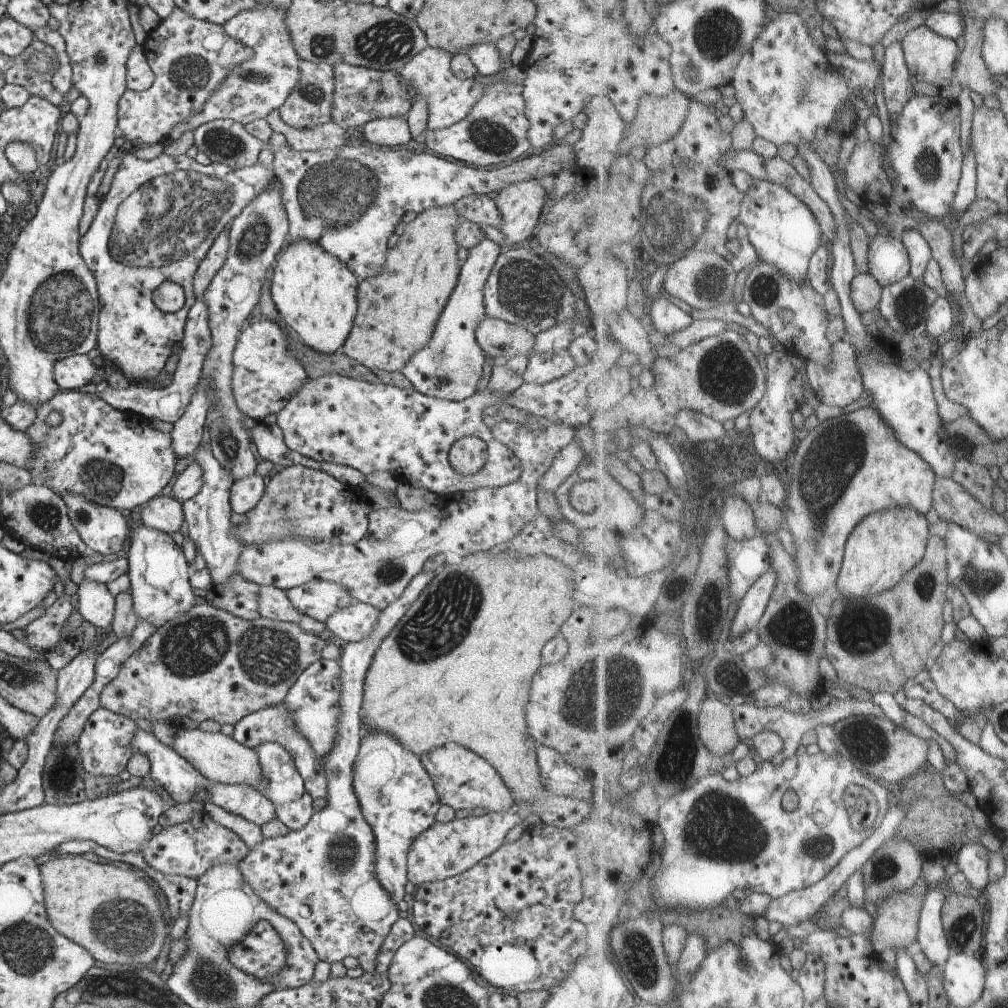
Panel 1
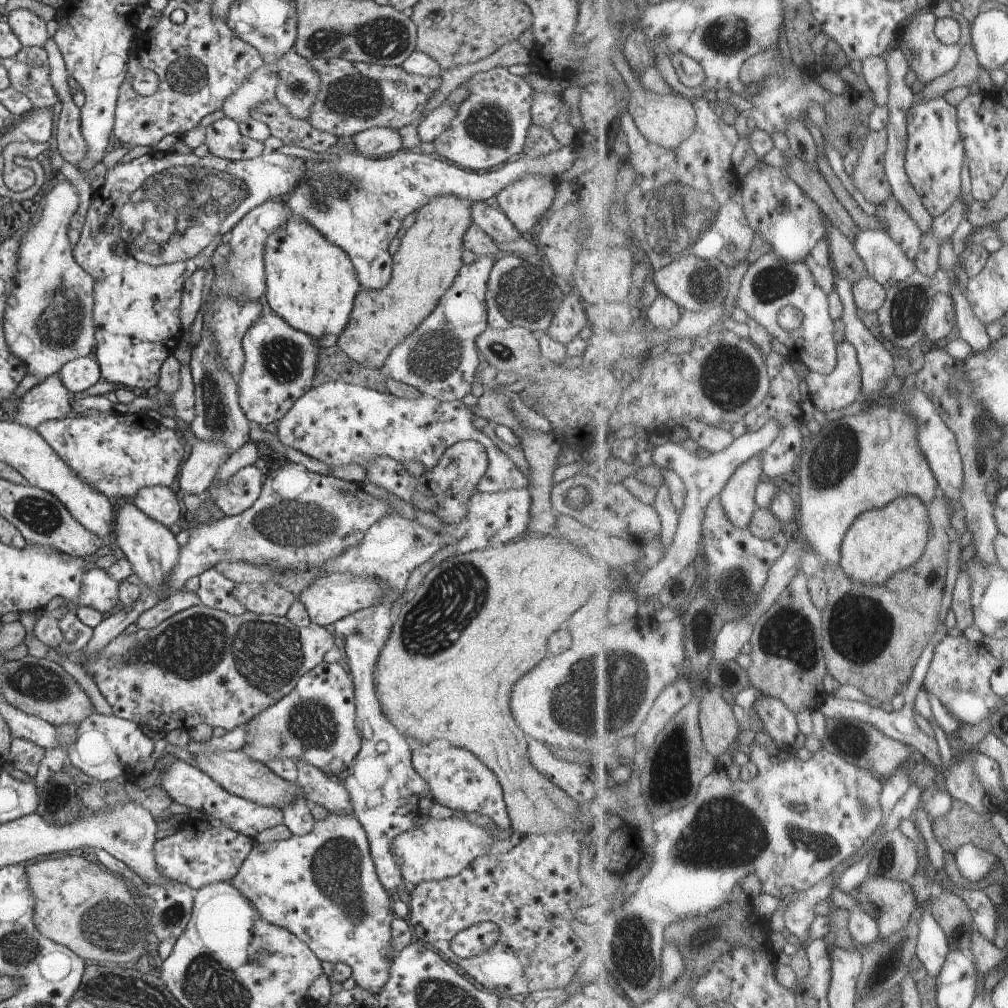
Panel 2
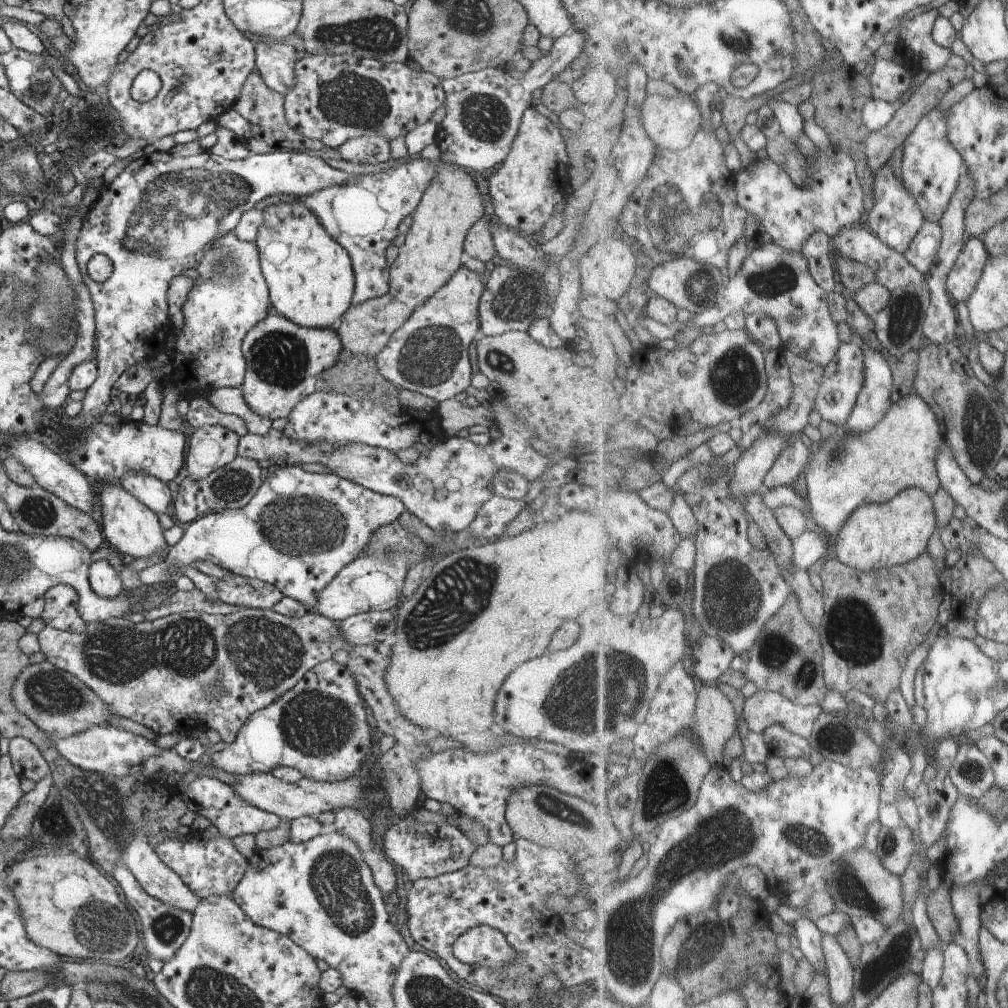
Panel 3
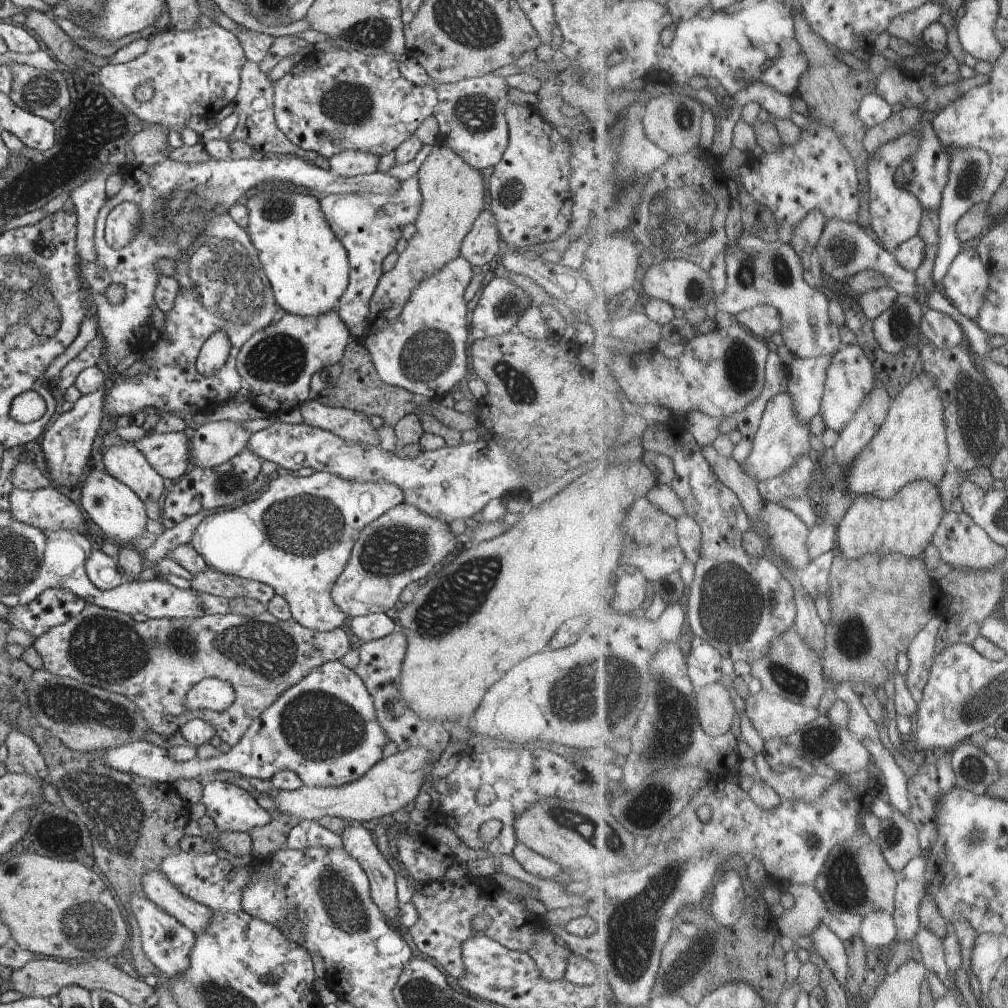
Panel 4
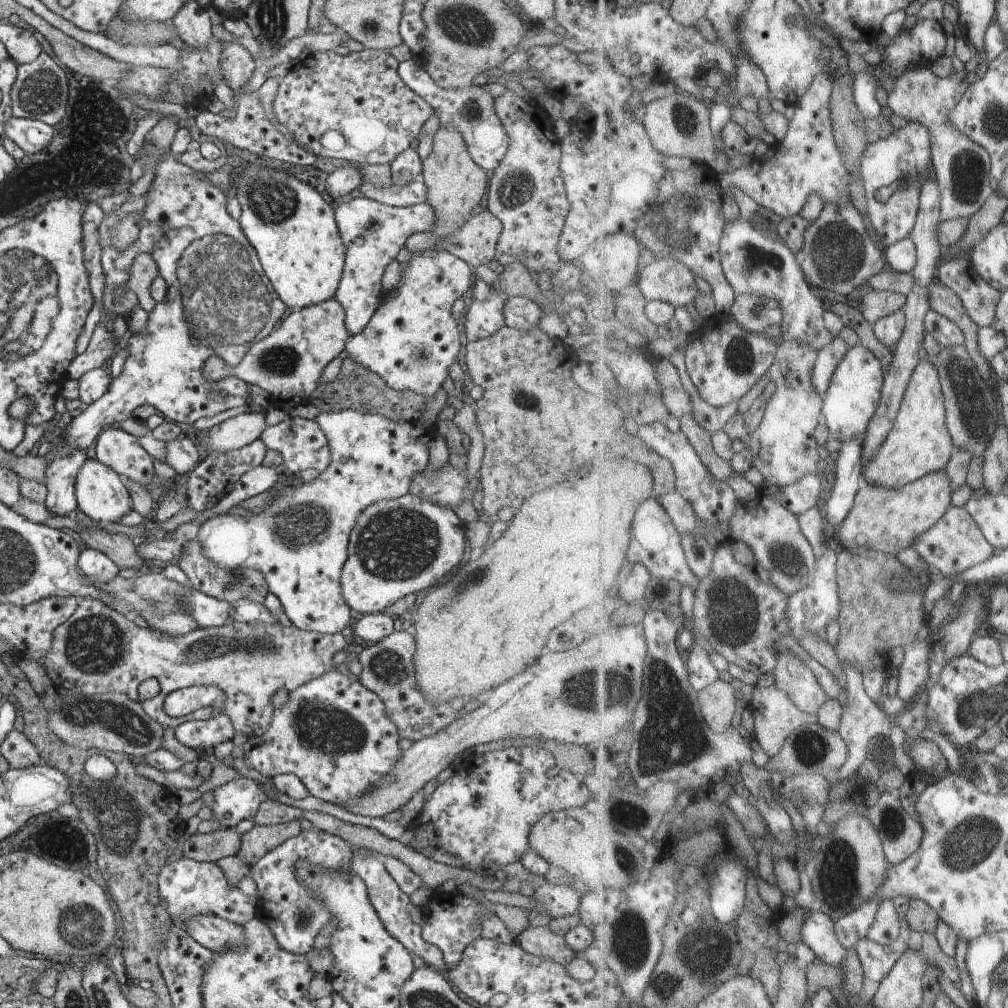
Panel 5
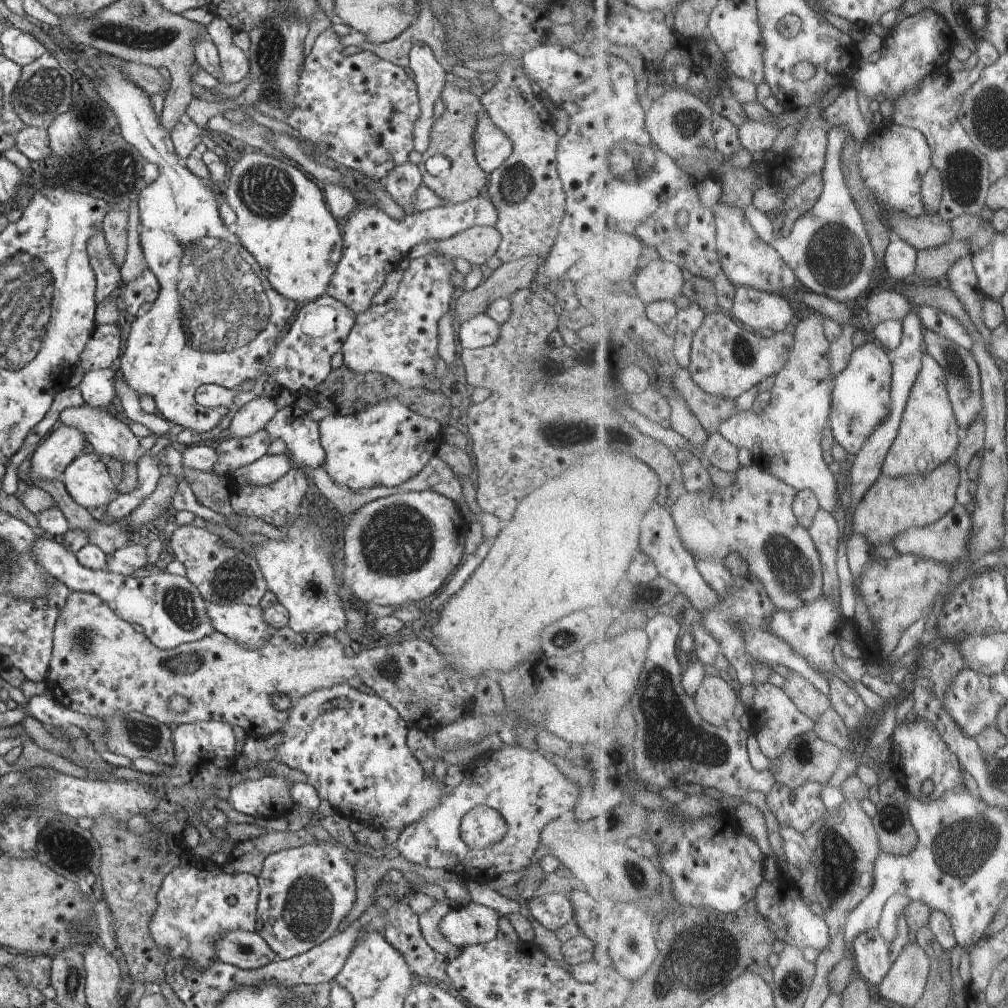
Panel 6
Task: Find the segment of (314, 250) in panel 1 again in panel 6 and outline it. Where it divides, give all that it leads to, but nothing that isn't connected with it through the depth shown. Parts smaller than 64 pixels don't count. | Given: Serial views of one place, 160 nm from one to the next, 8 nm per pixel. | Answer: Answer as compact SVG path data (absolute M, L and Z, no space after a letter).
M249 149L240 160L229 164L223 191L226 193L228 204L236 212L237 220L232 227L236 239L256 258L262 275L279 296L302 304L327 294L326 288L330 286L330 280L342 258L345 246L341 230L338 228L339 222L326 206L323 191L310 178L306 178L302 169L285 158L278 159L262 154L262 151Z

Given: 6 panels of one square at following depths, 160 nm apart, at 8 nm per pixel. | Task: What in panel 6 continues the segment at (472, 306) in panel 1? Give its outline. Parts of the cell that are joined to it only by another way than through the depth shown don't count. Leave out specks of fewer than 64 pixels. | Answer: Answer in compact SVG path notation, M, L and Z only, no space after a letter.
M426 255L412 259L398 292L390 300L356 314L352 331L342 346L344 365L358 374L378 372L389 376L404 389L426 384L434 372L436 358L440 359L438 324L450 310L456 274L449 257Z

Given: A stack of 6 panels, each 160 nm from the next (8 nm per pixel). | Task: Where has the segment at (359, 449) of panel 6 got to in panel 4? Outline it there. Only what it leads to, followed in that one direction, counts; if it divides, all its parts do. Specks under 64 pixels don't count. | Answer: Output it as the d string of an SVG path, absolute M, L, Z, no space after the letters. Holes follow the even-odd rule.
M306 400L300 407L304 423L312 427L319 427L321 430L332 432L340 438L344 438L346 442L362 442L366 446L378 446L382 450L388 450L400 458L416 458L424 449L419 444L406 444L406 446L398 446L398 438L396 437L394 427L382 426L382 428L373 428L370 417L362 412L355 412L346 408L330 408L324 406L320 400ZM281 469L280 475L276 479L267 484L265 488L256 492L248 501L232 509L220 509L206 516L206 518L198 524L198 527L194 528L194 534L192 534L192 540L190 540L189 545L190 548L194 548L196 552L198 552L199 556L202 556L204 563L210 569L226 575L233 575L269 585L274 590L275 595L282 596L284 600L288 602L290 613L292 614L291 618L294 618L298 624L302 624L302 626L310 628L311 630L318 630L318 632L328 632L328 630L334 630L334 628L341 628L344 626L344 622L347 618L344 616L344 612L340 612L340 610L336 608L336 604L334 604L334 600L332 600L332 588L334 588L338 576L344 571L348 560L350 560L357 536L370 522L378 520L378 518L386 514L388 510L392 510L392 508L403 503L405 503L405 493L402 488L396 484L390 484L388 482L366 482L366 484L352 481L348 482L348 480L339 479L337 475L315 471L310 477L302 478L299 477L296 472Z

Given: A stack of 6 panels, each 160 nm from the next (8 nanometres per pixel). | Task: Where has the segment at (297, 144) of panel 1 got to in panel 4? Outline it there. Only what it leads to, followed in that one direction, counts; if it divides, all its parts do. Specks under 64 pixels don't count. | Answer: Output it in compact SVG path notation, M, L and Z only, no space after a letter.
M248 61L244 64L241 72L240 90L232 104L236 106L238 112L238 126L228 136L228 143L232 144L234 141L242 140L248 146L253 146L259 154L267 156L295 155L310 162L319 156L316 152L306 151L295 146L278 129L274 115L274 86L270 82L268 74L264 74L260 70L258 63Z

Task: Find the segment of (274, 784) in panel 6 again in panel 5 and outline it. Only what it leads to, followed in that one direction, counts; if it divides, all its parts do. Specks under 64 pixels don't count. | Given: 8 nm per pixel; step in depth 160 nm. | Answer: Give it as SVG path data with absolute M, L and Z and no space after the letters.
M250 778L232 779L213 790L211 807L222 827L235 829L242 820L254 820L258 808L268 798Z

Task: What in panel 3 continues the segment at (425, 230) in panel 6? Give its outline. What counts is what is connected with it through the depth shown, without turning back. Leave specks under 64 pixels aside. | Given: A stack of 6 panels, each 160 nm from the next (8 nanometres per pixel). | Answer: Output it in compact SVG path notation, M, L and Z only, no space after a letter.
M419 156L418 159L414 158L409 163L386 172L353 176L344 185L334 185L303 198L304 204L317 216L326 232L346 249L351 258L355 276L351 305L362 304L388 292L390 271L384 253L392 244L392 240L398 236L400 223L416 210L423 192L428 188L434 175L435 167L432 162Z

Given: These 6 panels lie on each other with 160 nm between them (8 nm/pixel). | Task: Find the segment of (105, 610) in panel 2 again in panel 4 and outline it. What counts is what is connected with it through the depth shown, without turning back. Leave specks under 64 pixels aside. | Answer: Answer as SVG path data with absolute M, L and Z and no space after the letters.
M94 550L86 560L85 570L90 583L102 591L113 590L126 579L118 572L116 558L111 558L98 550Z

